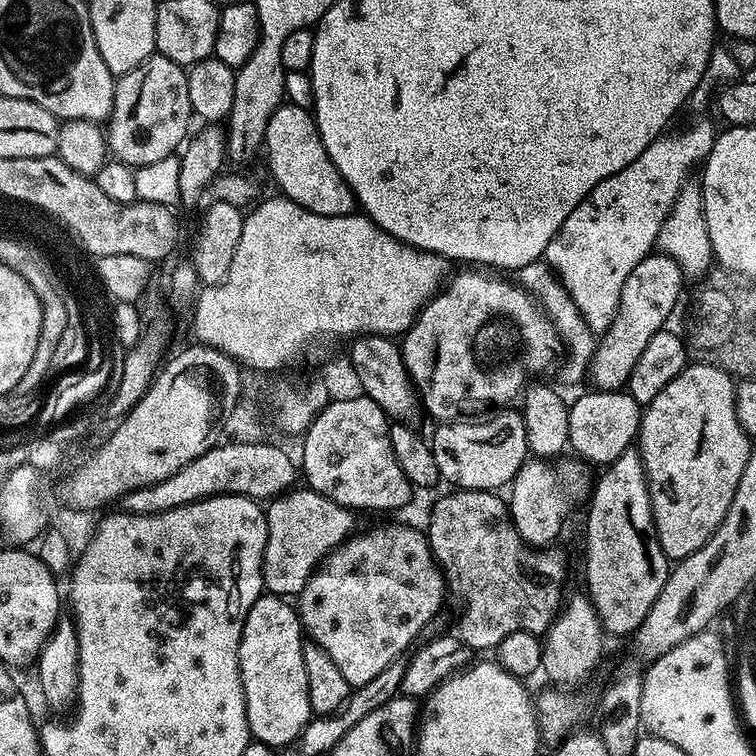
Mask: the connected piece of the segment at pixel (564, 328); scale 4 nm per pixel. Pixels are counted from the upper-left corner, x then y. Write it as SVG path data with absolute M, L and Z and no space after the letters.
M543 259L530 262L530 266L522 266L515 269L515 283L519 284L533 300L539 304L549 322L556 327L556 334L561 341L568 344L568 357L559 365L560 380L564 384L576 384L580 379L585 379L589 364L592 363L592 355L596 352L597 339L588 326L586 320L576 306L570 294L562 286L562 282L555 272L548 267Z

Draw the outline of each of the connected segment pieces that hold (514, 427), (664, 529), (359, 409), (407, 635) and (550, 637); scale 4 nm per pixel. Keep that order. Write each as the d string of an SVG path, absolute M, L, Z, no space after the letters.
M500 410L489 420L477 424L440 422L435 425L436 433L430 436L434 462L438 464L441 481L449 480L460 490L500 490L511 485L520 467L529 459L526 430L519 411Z
M692 362L689 363L688 367L682 369L678 374L678 378L666 382L666 386L662 386L662 394L658 394L658 398L651 400L643 409L640 417L638 451L644 463L644 479L648 482L648 497L652 507L652 527L656 534L656 541L659 542L661 550L664 551L669 561L679 562L690 554L694 554L711 538L714 530L718 530L722 518L726 518L726 514L730 510L730 502L734 502L734 494L738 490L738 482L742 478L742 470L746 470L748 455L754 450L753 441L742 430L742 426L738 426L738 416L734 414L736 386L737 381L730 373L724 372L721 368L715 368L713 364Z
M355 395L327 403L304 432L304 453L298 456L303 479L308 479L307 487L313 492L357 513L396 512L411 502L414 489L394 458L388 433L390 417L378 402Z
M384 524L381 528L362 532L349 536L320 563L298 597L300 627L305 637L326 650L342 678L346 678L352 688L360 688L370 682L370 678L378 678L390 662L403 657L413 647L416 635L446 604L444 574L432 554L427 535L421 529L419 532L404 524Z
M584 594L571 596L563 601L556 619L548 627L542 640L544 653L540 667L543 675L548 675L556 683L553 685L560 690L578 687L587 678L588 672L595 670L596 663L604 652L604 640L606 641L606 633L600 626L600 619L596 617L591 600Z

